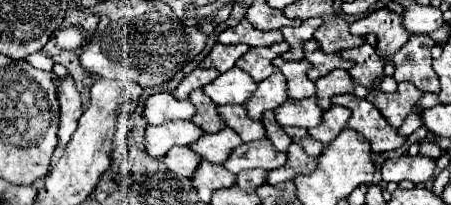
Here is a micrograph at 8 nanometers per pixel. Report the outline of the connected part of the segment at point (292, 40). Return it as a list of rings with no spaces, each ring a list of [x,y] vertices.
[[[315,17],[315,19],[307,19],[301,27],[283,27],[283,35],[285,41],[291,45],[291,49],[283,55],[285,61],[301,61],[303,59],[303,43],[307,43],[315,29],[319,29],[323,25],[323,19]]]

